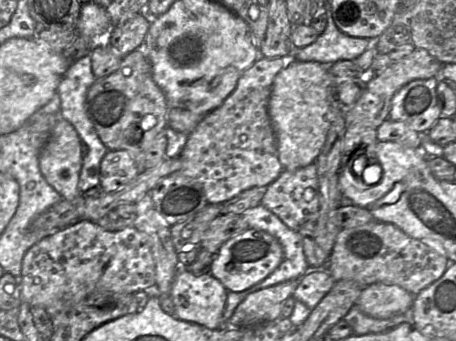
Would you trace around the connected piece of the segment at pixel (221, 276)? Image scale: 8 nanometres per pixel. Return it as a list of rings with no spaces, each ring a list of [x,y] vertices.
[[[249,228],[227,240],[216,253],[210,273],[232,292],[242,292],[268,277],[282,262],[283,249],[279,241],[262,230]]]

